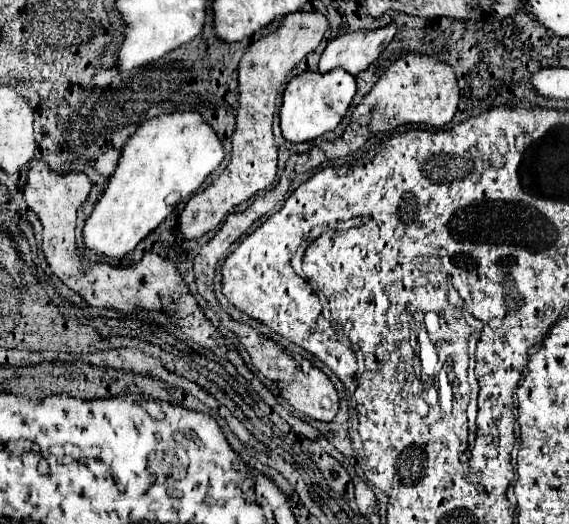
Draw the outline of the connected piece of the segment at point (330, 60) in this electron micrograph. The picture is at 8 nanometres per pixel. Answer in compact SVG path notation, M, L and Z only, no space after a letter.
M389 23L373 31L351 31L339 35L337 39L327 43L319 61L319 71L327 73L341 67L347 73L357 75L381 55L381 51L391 43L395 33L397 25Z

